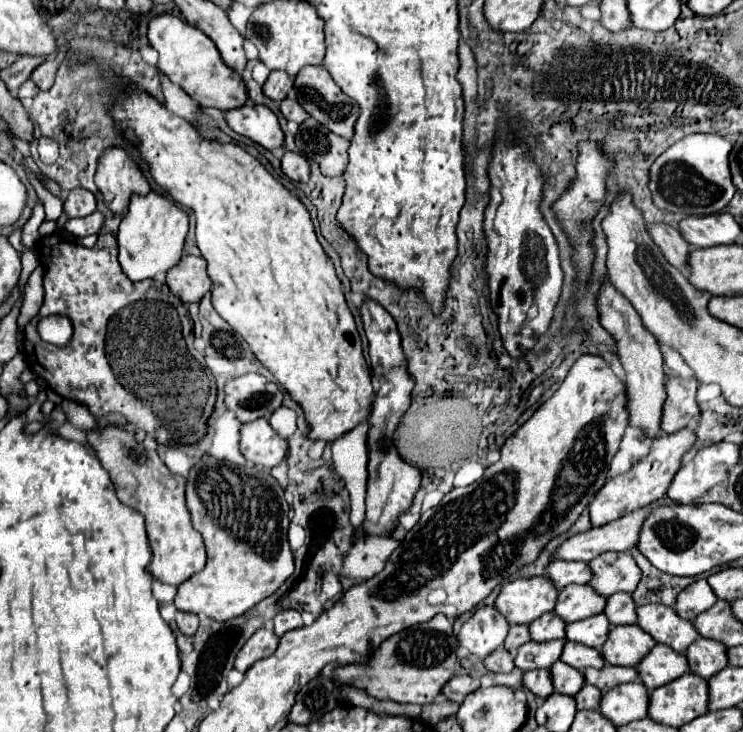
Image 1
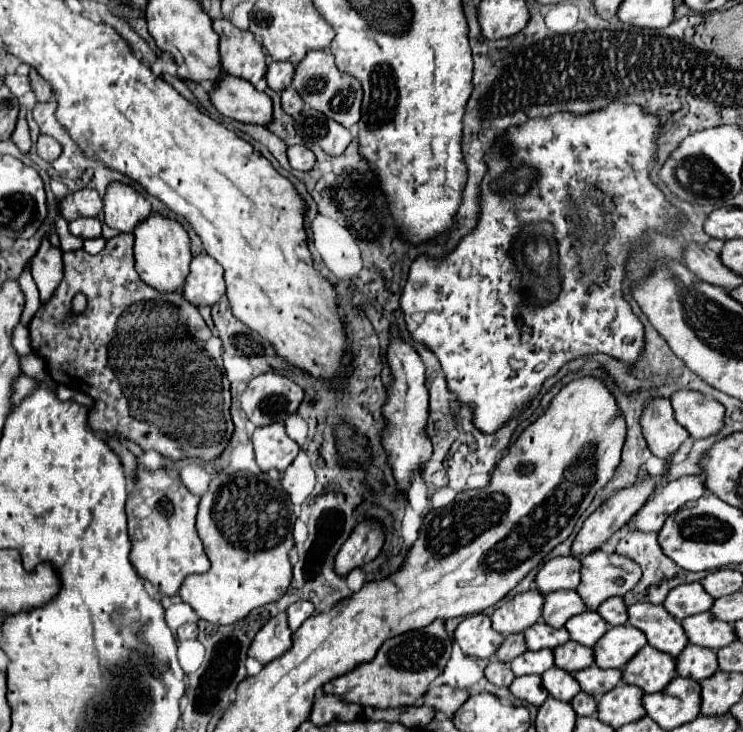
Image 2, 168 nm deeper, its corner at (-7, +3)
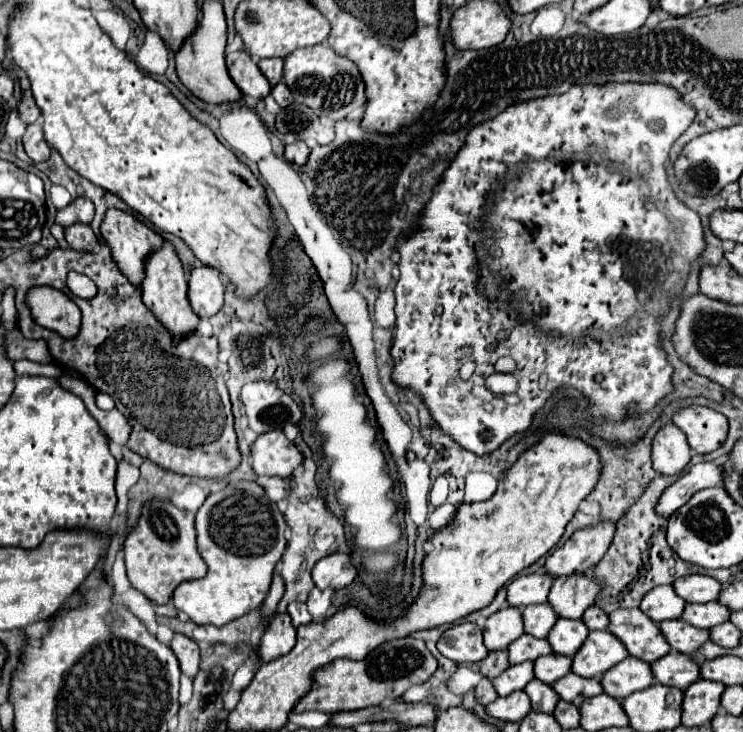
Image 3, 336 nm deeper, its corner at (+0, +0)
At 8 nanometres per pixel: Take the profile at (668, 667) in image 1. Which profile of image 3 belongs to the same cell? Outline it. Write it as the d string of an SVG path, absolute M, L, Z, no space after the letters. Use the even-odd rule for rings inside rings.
M629 656L621 660L617 666L613 666L609 672L605 672L601 684L609 696L623 700L629 694L649 688L653 684L651 664L645 660L637 660L635 656Z

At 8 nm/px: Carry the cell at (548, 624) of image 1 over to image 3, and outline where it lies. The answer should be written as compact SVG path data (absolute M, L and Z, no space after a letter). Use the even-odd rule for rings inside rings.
M523 634L519 640L515 640L513 644L509 644L507 648L509 652L509 662L511 664L521 664L525 660L537 660L539 656L545 656L549 652L553 652L549 640L539 640L535 636Z

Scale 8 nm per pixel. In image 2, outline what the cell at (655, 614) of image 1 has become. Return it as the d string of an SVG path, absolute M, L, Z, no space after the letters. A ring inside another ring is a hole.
M630 605L628 625L640 629L650 647L672 657L676 657L688 645L682 625L662 605Z

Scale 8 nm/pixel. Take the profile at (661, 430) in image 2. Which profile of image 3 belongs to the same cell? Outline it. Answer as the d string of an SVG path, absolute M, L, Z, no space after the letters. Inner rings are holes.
M673 422L663 424L657 430L653 438L653 446L651 446L653 468L669 476L679 474L691 460L689 452L691 448L687 444L687 436Z

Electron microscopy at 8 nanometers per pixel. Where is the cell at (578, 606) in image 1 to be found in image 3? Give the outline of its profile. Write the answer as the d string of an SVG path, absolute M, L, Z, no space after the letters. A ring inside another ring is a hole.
M549 602L545 604L531 604L523 610L525 620L525 632L533 634L537 638L547 638L549 630L557 622L557 612Z

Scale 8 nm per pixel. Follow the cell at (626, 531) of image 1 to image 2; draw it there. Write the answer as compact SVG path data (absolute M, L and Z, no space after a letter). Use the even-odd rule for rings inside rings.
M686 475L666 483L630 521L630 527L638 531L660 531L668 515L678 511L684 503L696 501L706 493L702 475Z

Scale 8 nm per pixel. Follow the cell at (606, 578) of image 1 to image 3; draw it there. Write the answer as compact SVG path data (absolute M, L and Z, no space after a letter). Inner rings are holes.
M591 574L559 576L553 582L549 604L561 618L581 618L583 612L595 604L603 586Z

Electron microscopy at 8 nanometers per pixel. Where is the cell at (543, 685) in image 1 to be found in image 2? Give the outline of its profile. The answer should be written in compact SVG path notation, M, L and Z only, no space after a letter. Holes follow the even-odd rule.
M538 675L516 677L508 689L516 699L526 701L526 703L536 705L536 707L540 707L540 703L546 701L546 697L548 697L548 693L542 689L542 681Z

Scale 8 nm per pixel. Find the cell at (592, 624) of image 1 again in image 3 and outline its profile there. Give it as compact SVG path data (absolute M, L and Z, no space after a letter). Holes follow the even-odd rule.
M559 618L557 624L551 628L547 640L549 644L553 644L553 650L557 654L575 656L575 652L583 646L587 634L589 634L589 628L585 626L583 620Z

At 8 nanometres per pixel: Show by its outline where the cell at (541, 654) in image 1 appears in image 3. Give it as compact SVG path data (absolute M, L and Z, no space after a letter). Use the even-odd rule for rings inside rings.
M523 662L507 668L501 676L493 680L493 686L499 696L507 696L513 690L523 690L533 680L533 662Z

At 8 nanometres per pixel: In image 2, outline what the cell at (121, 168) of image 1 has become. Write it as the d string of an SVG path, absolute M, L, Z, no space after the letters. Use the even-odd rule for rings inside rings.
M112 183L104 197L104 221L120 233L134 233L136 225L150 215L150 203L132 187Z

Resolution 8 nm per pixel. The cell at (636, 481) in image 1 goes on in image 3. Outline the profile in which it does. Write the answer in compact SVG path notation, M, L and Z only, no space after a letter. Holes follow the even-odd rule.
M603 520L601 524L579 528L563 546L559 546L545 562L545 570L553 576L569 576L589 572L609 550L617 530L617 522Z

